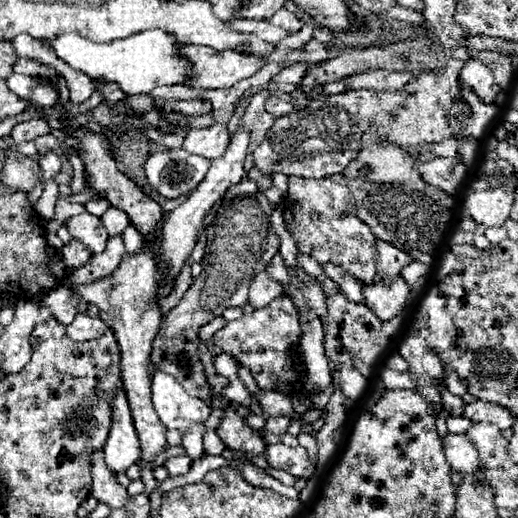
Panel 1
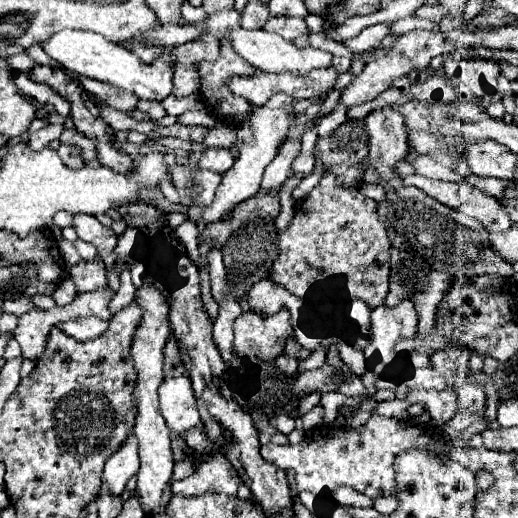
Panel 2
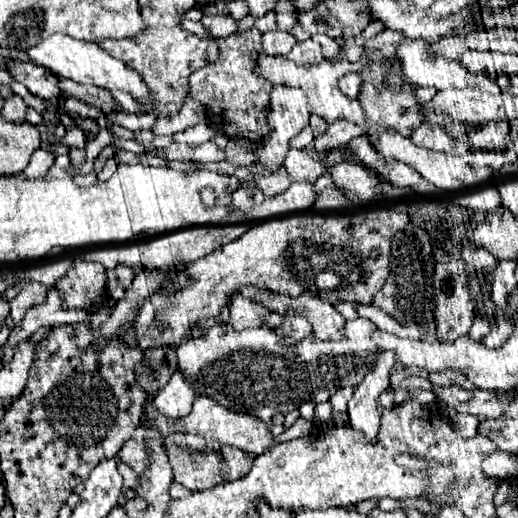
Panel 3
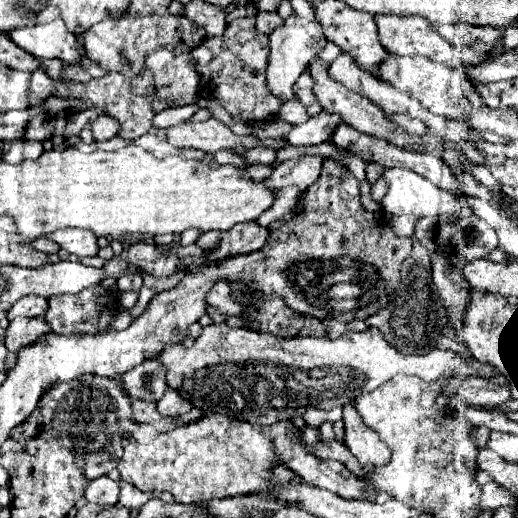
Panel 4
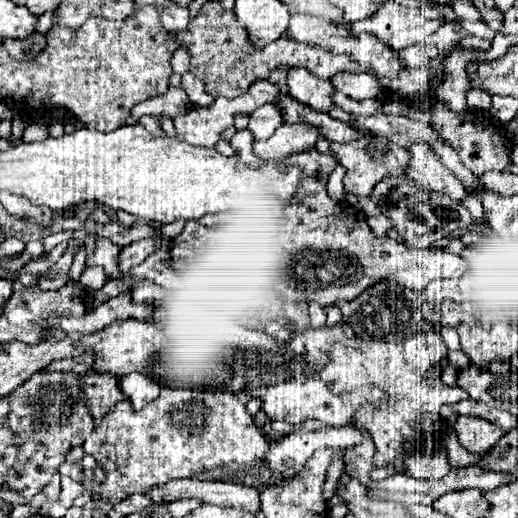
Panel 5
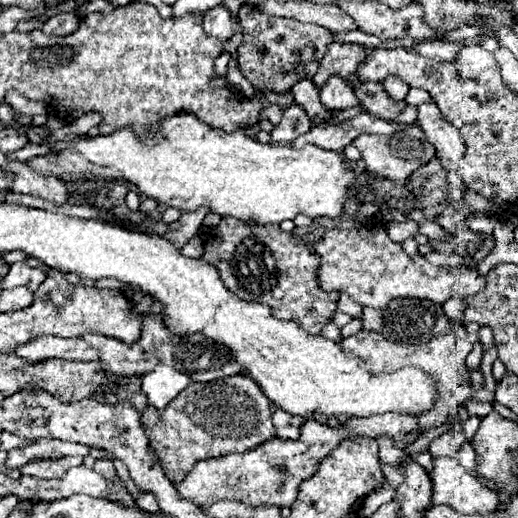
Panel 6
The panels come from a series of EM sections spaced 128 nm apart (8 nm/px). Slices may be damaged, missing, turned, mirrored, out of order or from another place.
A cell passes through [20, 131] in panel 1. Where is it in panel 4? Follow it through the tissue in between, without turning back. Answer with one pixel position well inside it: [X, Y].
[20, 151]

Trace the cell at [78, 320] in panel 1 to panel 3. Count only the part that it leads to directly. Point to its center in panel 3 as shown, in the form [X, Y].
[51, 314]

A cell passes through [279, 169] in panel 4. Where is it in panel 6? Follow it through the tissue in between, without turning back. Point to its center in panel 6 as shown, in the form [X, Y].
[334, 137]

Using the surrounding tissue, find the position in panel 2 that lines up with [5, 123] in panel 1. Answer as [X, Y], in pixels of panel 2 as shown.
[26, 128]

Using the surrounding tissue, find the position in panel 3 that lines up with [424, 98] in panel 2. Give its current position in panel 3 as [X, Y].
[428, 117]

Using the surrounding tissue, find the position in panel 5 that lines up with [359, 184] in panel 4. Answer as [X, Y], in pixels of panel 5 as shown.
[326, 164]

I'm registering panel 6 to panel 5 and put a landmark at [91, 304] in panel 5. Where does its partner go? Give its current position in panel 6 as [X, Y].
[121, 295]

